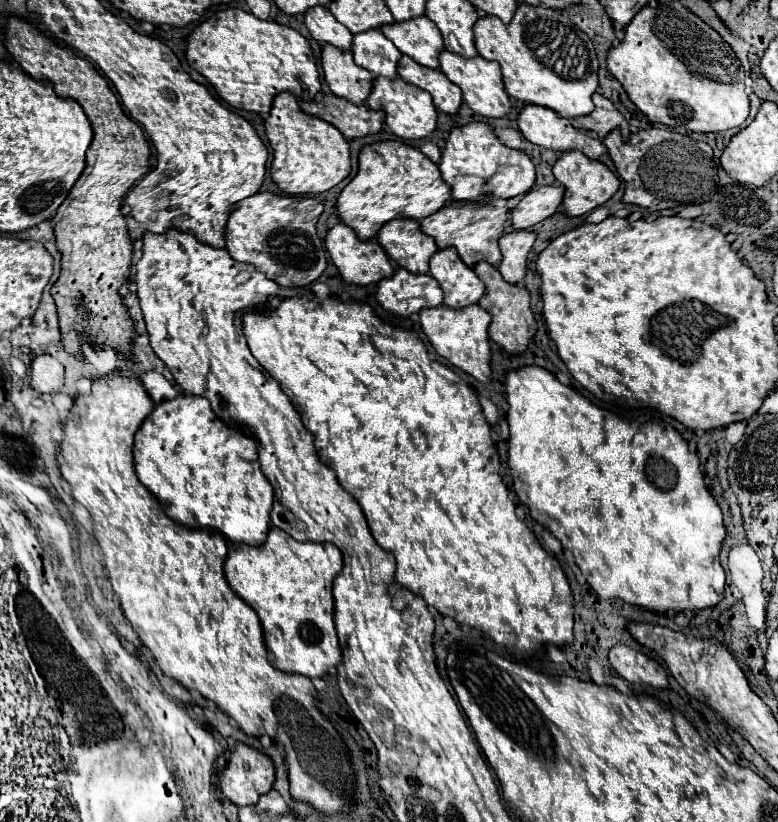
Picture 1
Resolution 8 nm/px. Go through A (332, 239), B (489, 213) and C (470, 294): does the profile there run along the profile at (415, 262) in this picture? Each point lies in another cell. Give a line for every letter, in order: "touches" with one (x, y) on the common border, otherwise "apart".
A: touches (385, 251)
B: touches (428, 235)
C: touches (430, 258)

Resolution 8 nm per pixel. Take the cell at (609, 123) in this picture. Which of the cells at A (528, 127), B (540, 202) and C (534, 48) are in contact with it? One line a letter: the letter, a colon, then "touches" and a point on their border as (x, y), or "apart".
A: touches (586, 129)
B: apart
C: touches (590, 110)

